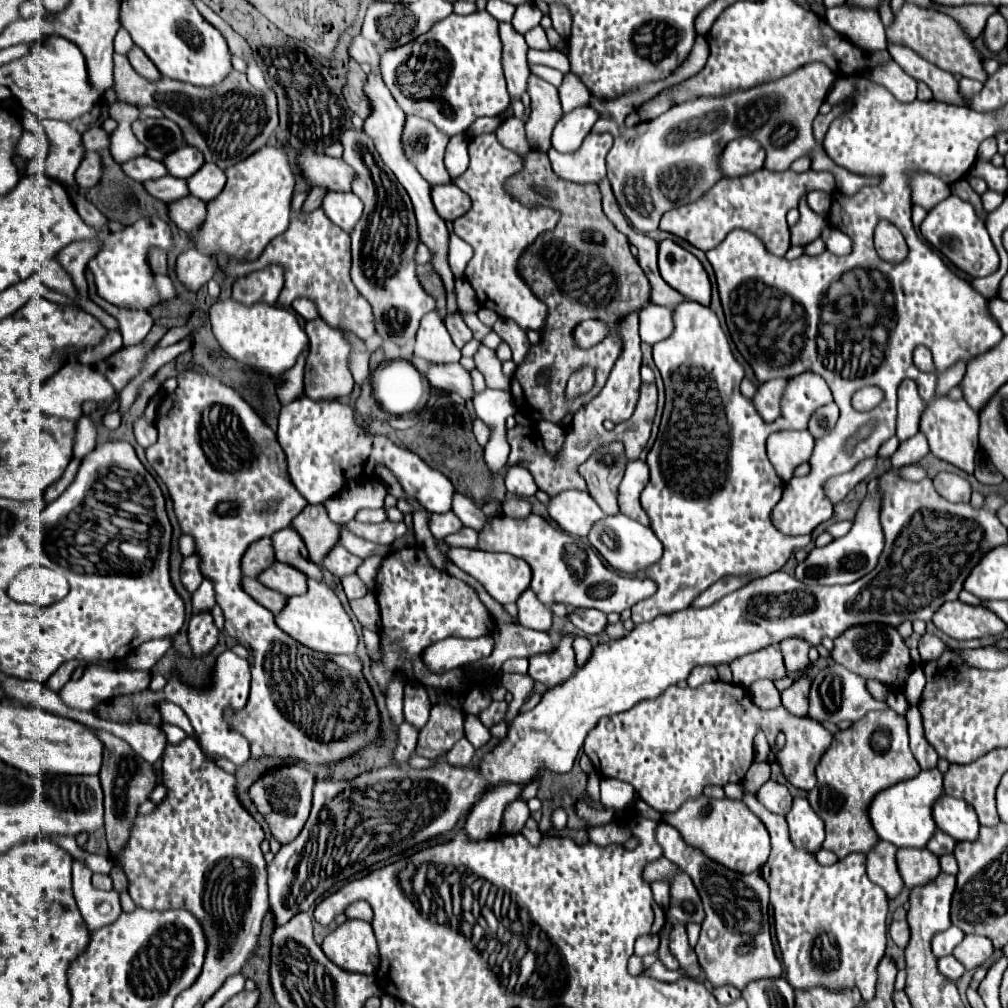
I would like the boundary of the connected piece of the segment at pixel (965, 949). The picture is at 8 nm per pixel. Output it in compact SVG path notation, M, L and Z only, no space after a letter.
M965 935L963 941L955 947L953 957L959 959L967 969L977 969L993 955L993 945L987 937Z

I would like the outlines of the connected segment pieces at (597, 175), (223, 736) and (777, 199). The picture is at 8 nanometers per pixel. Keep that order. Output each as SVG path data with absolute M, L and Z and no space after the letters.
M589 133L575 153L549 149L553 171L573 183L599 183L605 177L605 155L613 145L611 133Z
M227 649L217 659L215 683L209 689L193 689L193 687L181 683L173 675L163 691L153 693L153 691L145 689L143 693L139 693L135 697L123 697L119 701L103 703L103 705L93 709L93 715L101 717L101 719L109 719L109 721L127 721L129 723L129 721L137 719L135 713L133 713L133 703L135 705L159 705L163 699L167 699L167 701L173 701L175 705L179 705L185 711L185 715L189 717L189 721L191 721L191 725L195 729L195 735L199 737L199 745L201 745L203 753L209 759L213 759L213 757L227 757L235 765L243 765L249 759L249 741L237 729L231 729L231 725L225 719L225 711L227 709L231 709L231 711L243 709L243 705L247 703L247 697L249 697L249 681L251 681L249 663Z
M759 169L751 175L743 177L733 177L733 179L723 179L719 181L705 197L701 197L695 203L671 209L663 215L661 219L661 229L667 233L673 233L685 241L689 241L693 247L701 251L715 249L729 231L733 229L745 229L759 237L767 251L773 255L783 257L787 253L789 245L789 225L785 221L785 215L789 209L797 207L799 197L807 191L821 189L827 193L835 191L835 179L833 173L817 173L817 171L807 171L807 173L775 173L769 169Z

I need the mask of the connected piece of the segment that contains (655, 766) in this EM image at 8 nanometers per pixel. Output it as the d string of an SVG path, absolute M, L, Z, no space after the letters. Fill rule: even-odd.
M711 681L703 683L697 689L691 687L677 687L671 685L661 697L641 701L635 705L635 709L627 713L617 713L613 717L605 717L599 721L599 725L587 735L583 751L591 759L595 771L603 777L627 781L635 787L635 793L655 811L659 813L673 813L683 805L683 801L691 797L699 797L703 793L705 785L727 785L727 783L739 783L743 781L745 773L754 762L754 739L757 731L763 731L769 747L775 751L775 763L781 767L783 777L799 789L813 789L815 779L815 767L819 763L819 757L827 751L827 747L833 741L833 735L813 721L811 717L795 717L787 713L787 709L757 709L757 705L751 701L751 693L735 683L723 683L723 681ZM783 731L787 735L787 741L781 749L775 749L775 735Z

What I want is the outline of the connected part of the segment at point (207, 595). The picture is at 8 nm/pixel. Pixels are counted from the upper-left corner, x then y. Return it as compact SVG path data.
M205 579L201 583L201 589L193 595L193 615L199 615L199 613L205 613L205 611L211 611L213 605L215 605L215 593L213 593L213 587L211 583Z

